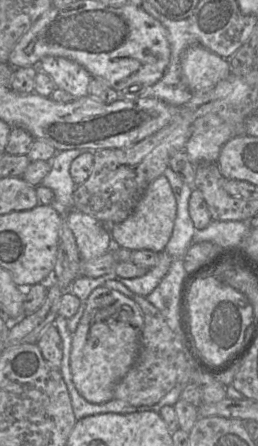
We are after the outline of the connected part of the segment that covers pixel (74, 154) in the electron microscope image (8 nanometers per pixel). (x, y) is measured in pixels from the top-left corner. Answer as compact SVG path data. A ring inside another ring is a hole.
M71 149L58 151L51 160L51 170L44 177L41 185L54 192L54 200L50 204L63 217L74 209L73 193L77 188L70 167L74 159L88 151L87 149Z

